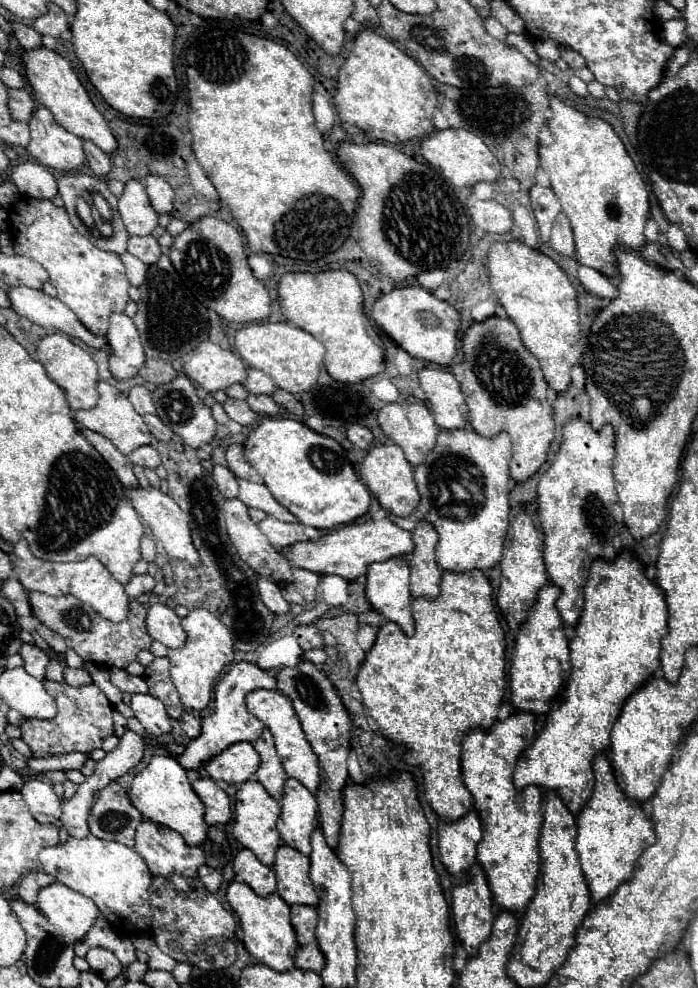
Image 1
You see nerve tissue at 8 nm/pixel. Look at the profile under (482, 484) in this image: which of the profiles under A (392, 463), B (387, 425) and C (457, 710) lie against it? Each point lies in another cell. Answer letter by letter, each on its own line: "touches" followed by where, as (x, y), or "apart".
A: touches (416, 489)
B: touches (429, 451)
C: touches (465, 572)

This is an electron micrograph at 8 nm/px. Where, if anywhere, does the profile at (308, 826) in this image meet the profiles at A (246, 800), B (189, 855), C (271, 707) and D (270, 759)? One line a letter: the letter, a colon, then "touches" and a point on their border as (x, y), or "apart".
A: touches (276, 822)
B: apart
C: touches (302, 784)
D: touches (283, 789)

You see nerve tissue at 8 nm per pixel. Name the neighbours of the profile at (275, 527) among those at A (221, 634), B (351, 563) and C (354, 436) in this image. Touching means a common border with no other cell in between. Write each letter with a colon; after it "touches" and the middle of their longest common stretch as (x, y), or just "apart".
A: apart
B: touches (293, 544)
C: apart

